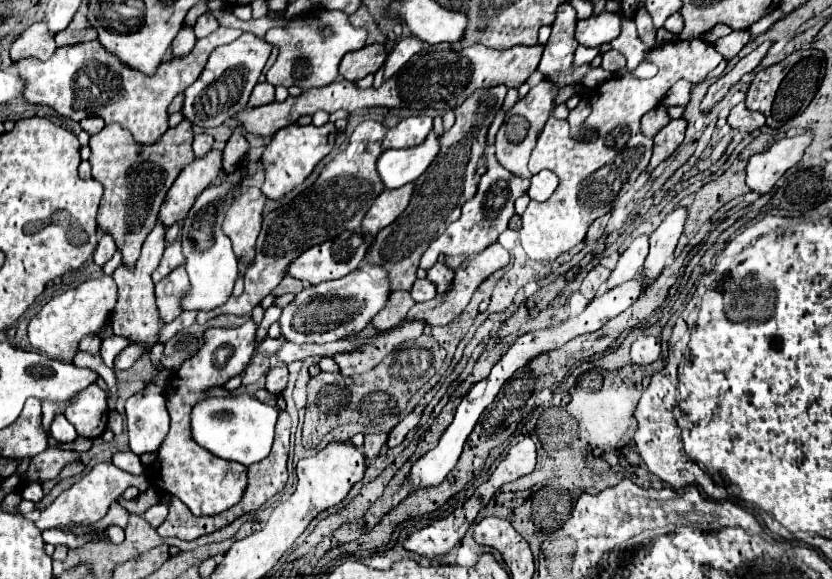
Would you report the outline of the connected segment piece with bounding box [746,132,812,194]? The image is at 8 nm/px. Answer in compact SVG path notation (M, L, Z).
M796 134L794 138L778 140L762 154L754 154L748 160L746 184L752 192L768 194L772 186L782 178L782 174L792 168L804 154L804 148L812 142L812 134Z

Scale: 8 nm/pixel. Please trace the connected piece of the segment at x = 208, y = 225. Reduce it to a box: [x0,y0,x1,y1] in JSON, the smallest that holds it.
[180,154,250,310]

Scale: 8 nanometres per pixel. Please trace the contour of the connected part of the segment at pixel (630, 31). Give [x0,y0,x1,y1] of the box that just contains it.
[610,17,650,68]

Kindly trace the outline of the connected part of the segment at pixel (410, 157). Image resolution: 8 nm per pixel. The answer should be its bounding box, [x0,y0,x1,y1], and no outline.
[376,130,438,188]

